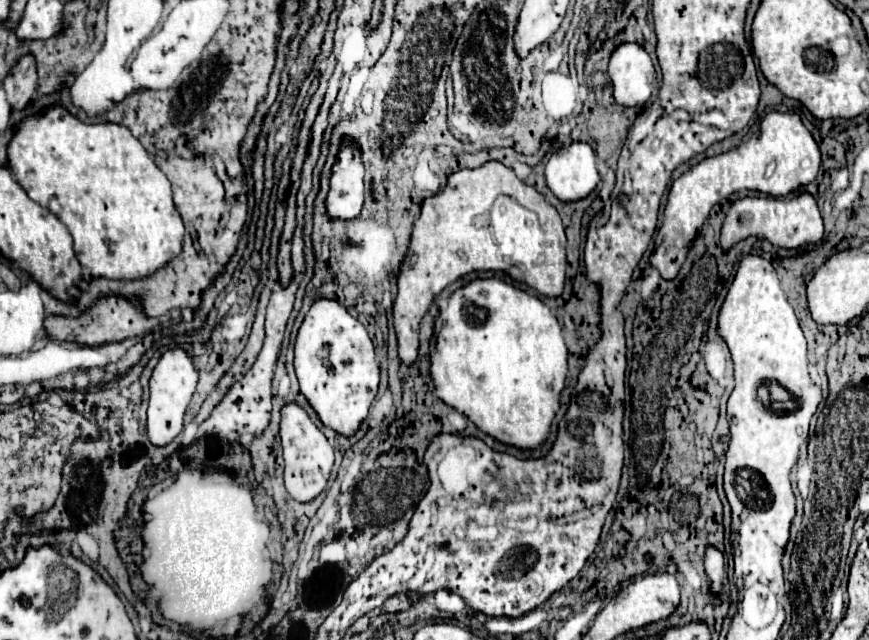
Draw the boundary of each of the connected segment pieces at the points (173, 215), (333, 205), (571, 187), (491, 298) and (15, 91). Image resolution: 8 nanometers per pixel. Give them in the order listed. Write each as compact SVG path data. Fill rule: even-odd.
M52 107L44 115L26 117L20 123L8 145L8 155L10 171L30 199L52 211L68 227L76 257L92 277L120 281L144 279L180 255L186 229L174 207L170 181L128 127L116 123L84 125L64 107Z
M346 137L338 153L338 163L332 169L330 193L326 207L334 219L354 219L360 215L364 205L364 185L360 161L354 157L356 145Z
M570 143L556 151L546 163L546 183L564 203L588 197L598 185L596 155L588 143Z
M478 279L468 283L466 287L460 287L458 291L454 291L454 295L450 297L448 303L454 303L454 313L440 313L440 317L436 319L436 331L434 331L434 343L430 345L430 373L434 379L434 387L436 387L436 395L450 407L454 407L458 413L466 415L480 431L488 433L490 437L512 445L516 449L538 449L550 435L550 427L552 421L560 409L560 397L564 391L564 381L566 381L566 373L568 373L568 349L564 345L562 339L562 329L556 321L556 317L550 313L550 309L534 295L528 295L526 291L508 285L500 279Z
M26 55L20 59L20 63L10 71L10 75L4 81L6 89L6 101L14 111L22 111L36 89L36 63L34 57Z

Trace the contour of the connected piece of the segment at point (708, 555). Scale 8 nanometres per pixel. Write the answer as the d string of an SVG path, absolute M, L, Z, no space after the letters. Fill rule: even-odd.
M714 545L706 547L704 569L710 579L710 593L718 597L722 593L722 583L724 583L724 557L722 551L718 551Z

